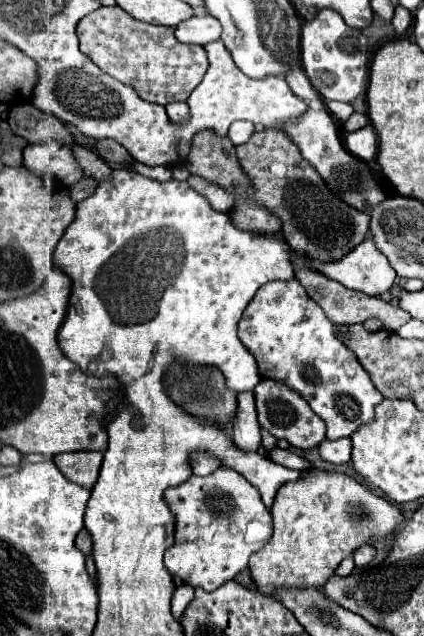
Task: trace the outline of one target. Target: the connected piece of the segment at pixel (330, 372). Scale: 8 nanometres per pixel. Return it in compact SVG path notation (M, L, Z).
M298 279L266 283L244 309L244 315L238 323L238 337L248 347L258 363L260 377L276 379L278 383L300 393L312 407L312 411L326 423L328 439L350 437L360 425L374 419L374 407L384 399L382 393L372 385L368 373L356 359L356 355L336 337L334 323L326 317L320 305L308 297Z

